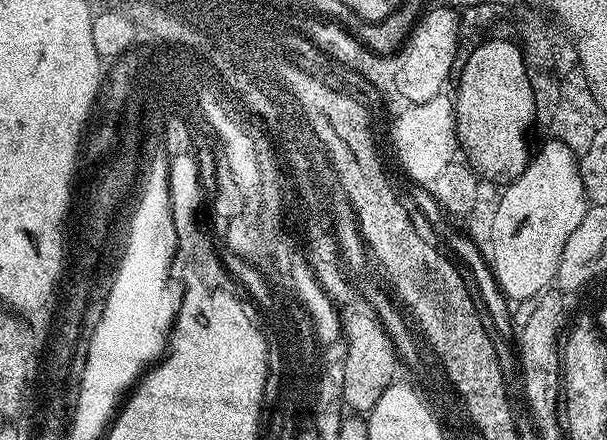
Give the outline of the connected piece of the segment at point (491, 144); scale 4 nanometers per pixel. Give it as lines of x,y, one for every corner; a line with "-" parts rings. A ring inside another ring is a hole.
484,39
466,61
465,70
462,71
459,82
455,86
455,89
457,88
456,93
454,92
456,121
460,125
462,143
468,149
468,158
470,158
471,161
476,161
478,173
487,181
491,181
494,177
500,177
504,183
518,179
518,175
522,175
522,171
528,166
530,160
530,149
528,153
528,132
533,131
536,120
534,91
531,90
530,79
527,78
526,63
523,62
523,51
515,40
512,41
490,41
490,39

